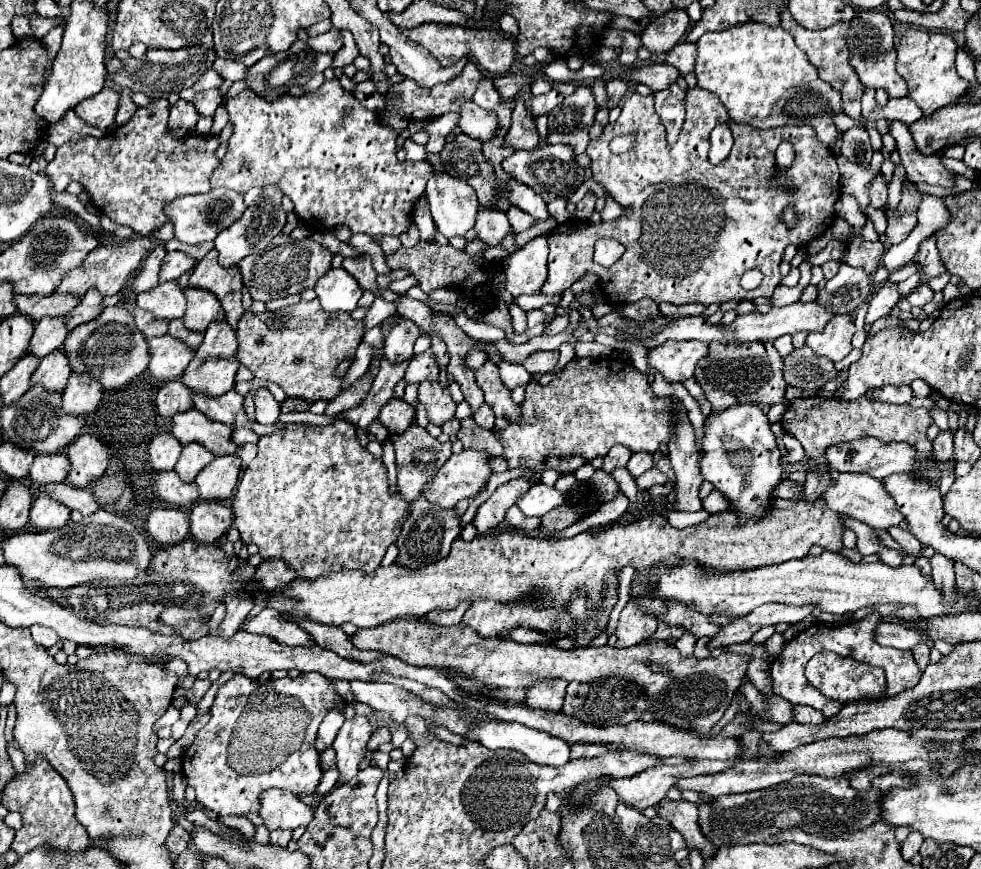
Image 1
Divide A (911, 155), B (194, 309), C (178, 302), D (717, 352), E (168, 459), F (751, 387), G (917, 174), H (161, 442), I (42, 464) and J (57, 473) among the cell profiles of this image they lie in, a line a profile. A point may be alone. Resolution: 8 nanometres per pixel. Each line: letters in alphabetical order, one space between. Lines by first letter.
A G
B
C
D F
E H
I J

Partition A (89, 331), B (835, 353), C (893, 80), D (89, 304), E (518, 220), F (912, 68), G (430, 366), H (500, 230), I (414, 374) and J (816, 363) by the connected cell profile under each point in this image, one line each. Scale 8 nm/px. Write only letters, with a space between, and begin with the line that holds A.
A
B
C
D
E
F
G I
H
J

